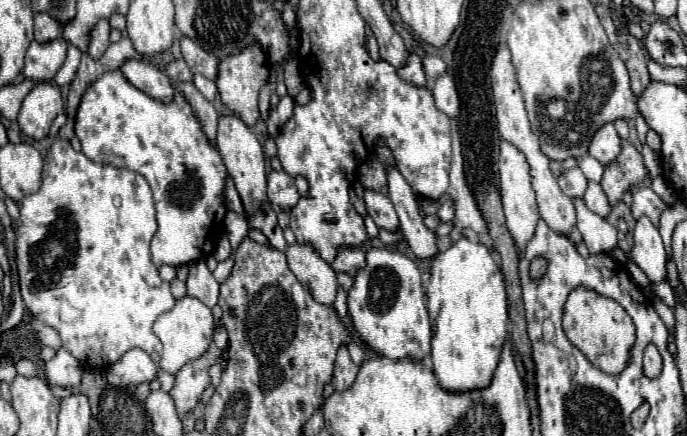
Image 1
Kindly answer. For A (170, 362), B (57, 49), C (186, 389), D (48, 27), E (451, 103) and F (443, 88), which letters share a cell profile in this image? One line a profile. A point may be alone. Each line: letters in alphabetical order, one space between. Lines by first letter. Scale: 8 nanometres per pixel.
A
B
C
D
E F

